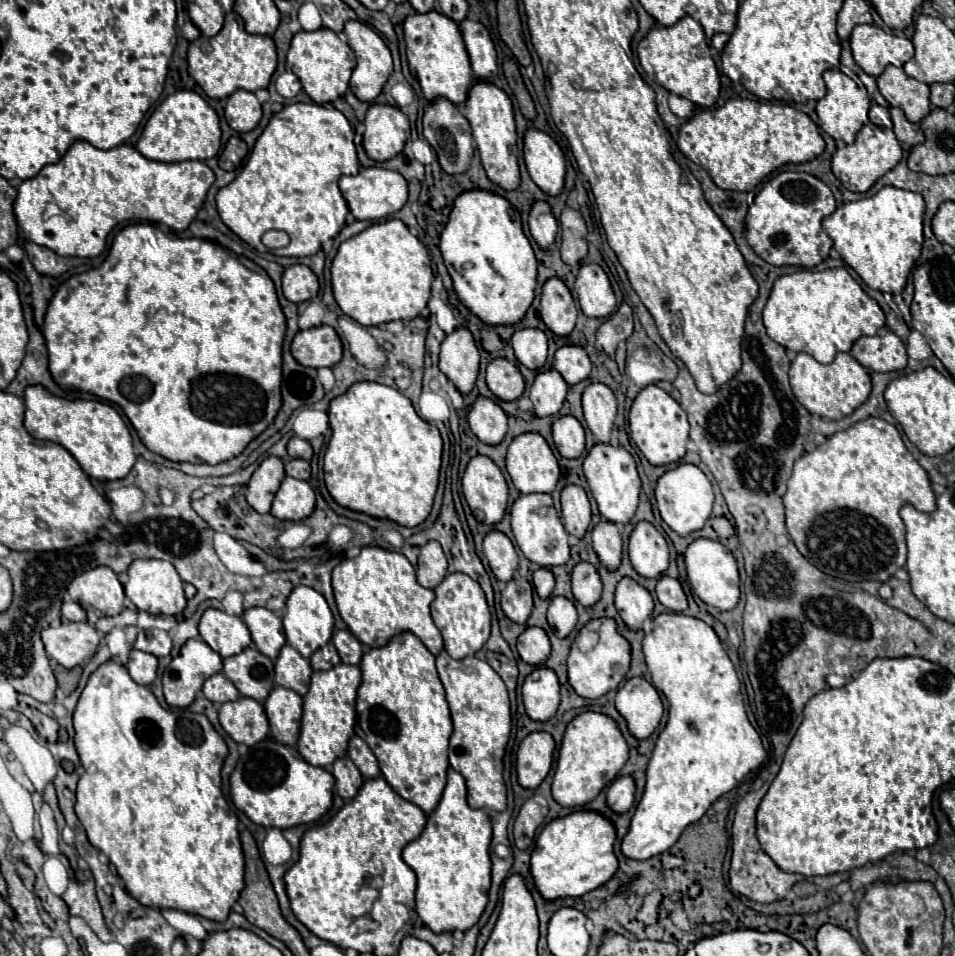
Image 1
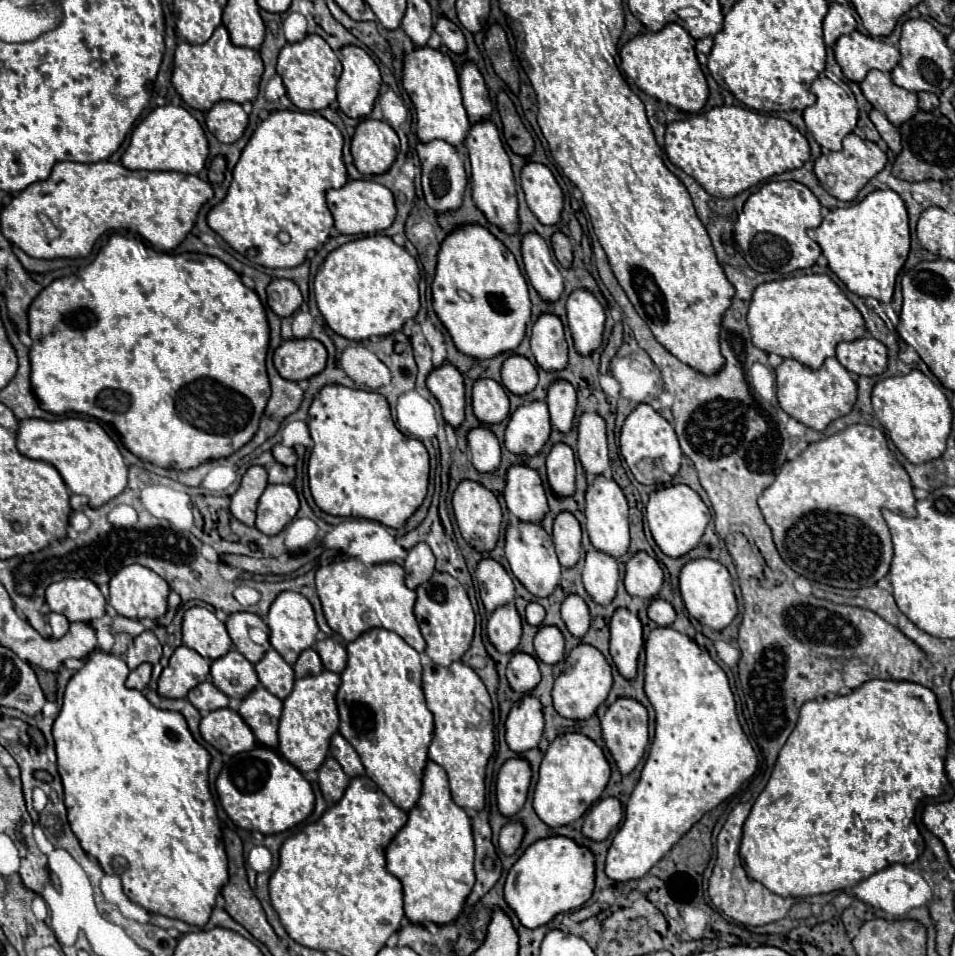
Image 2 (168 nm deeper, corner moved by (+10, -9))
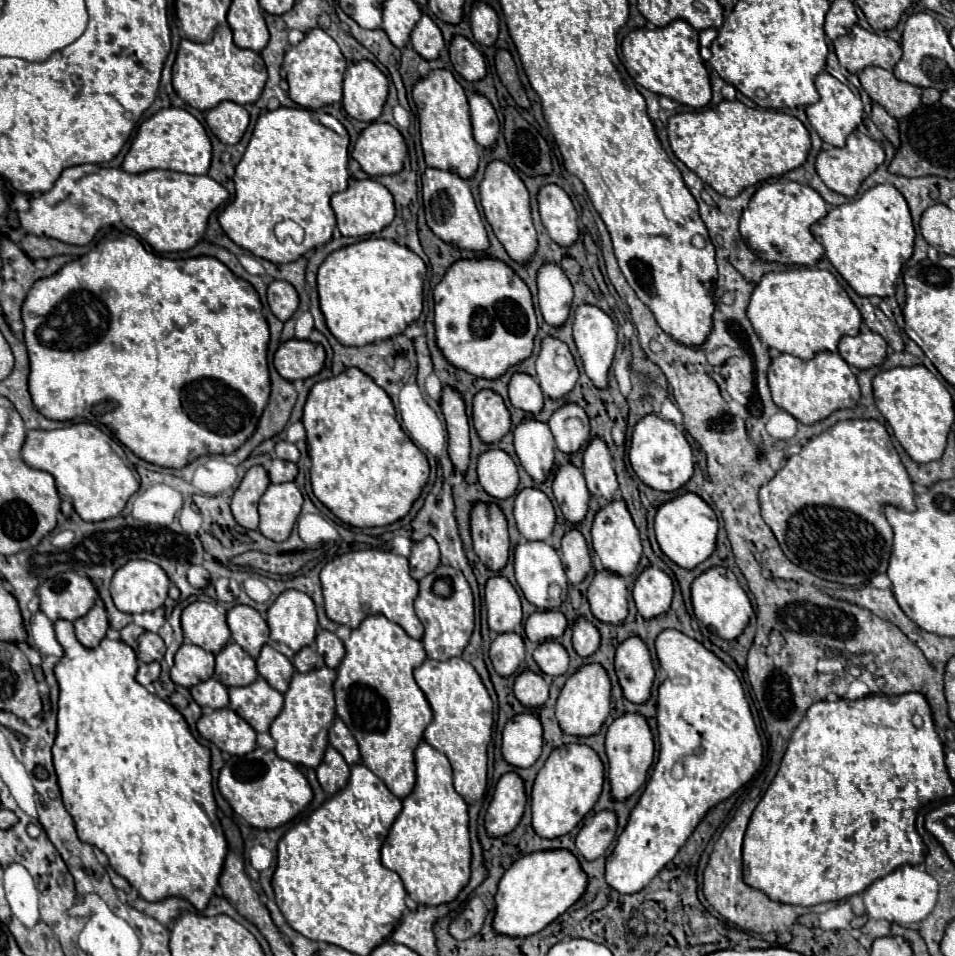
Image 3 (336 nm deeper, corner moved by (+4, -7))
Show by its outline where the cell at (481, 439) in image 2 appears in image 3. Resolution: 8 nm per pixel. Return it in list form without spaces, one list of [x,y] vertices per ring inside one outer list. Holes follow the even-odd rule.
[[[493,448],[481,454],[477,462],[477,474],[479,474],[479,484],[491,498],[505,500],[515,496],[519,486],[517,466],[513,458],[503,450]]]

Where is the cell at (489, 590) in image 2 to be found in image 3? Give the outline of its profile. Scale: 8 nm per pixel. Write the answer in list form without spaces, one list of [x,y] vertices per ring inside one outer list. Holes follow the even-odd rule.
[[[503,576],[489,578],[485,586],[485,604],[487,604],[487,622],[491,632],[509,634],[519,628],[521,602],[507,578]]]

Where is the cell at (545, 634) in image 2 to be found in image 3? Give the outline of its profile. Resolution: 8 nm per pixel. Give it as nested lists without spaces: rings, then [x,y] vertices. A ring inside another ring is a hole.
[[[547,640],[539,644],[537,650],[533,652],[533,660],[537,662],[539,670],[547,676],[561,676],[567,672],[569,666],[569,656],[565,648],[555,640]]]

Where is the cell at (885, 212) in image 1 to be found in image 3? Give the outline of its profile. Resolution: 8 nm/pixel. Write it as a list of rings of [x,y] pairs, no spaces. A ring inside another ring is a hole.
[[[889,184],[869,188],[859,200],[833,206],[825,218],[811,226],[813,236],[823,244],[829,262],[845,282],[861,296],[895,296],[895,284],[903,264],[913,254],[913,222],[901,192]]]

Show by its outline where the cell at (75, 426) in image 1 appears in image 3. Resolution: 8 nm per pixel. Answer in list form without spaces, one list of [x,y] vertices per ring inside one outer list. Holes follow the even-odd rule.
[[[87,422],[59,430],[29,430],[21,458],[27,466],[49,472],[55,478],[57,492],[71,498],[75,512],[85,522],[119,516],[127,500],[139,490],[139,476],[127,462],[123,448],[109,434]]]

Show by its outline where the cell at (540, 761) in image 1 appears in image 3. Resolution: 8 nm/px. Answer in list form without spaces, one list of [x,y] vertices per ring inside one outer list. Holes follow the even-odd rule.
[[[503,774],[495,786],[493,798],[485,814],[485,830],[491,838],[501,838],[515,830],[525,810],[525,786],[523,780],[515,774]]]

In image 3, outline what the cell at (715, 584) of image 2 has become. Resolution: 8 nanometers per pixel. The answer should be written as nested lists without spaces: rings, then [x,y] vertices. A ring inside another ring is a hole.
[[[715,566],[703,572],[699,578],[695,578],[691,586],[691,596],[693,596],[691,600],[693,600],[693,612],[697,620],[701,620],[709,630],[713,630],[723,640],[735,640],[745,630],[753,614],[749,596],[739,586],[735,574],[729,568]]]

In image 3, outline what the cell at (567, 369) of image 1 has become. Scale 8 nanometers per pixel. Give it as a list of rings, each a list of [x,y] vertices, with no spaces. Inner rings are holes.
[[[577,404],[561,406],[549,418],[549,428],[557,448],[565,454],[575,454],[589,440],[589,418]]]

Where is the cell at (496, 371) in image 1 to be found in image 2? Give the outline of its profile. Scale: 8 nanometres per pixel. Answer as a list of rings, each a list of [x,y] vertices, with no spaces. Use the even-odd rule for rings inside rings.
[[[479,378],[473,386],[473,412],[483,424],[495,424],[507,418],[509,398],[505,388],[493,378]]]

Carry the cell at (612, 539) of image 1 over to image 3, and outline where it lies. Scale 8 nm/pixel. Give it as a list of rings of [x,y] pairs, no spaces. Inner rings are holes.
[[[607,570],[597,572],[589,590],[587,600],[597,620],[613,626],[621,626],[627,618],[627,586],[625,580]]]

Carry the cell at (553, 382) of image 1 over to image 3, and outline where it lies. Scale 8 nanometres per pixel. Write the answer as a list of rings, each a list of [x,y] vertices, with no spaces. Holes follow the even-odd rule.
[[[531,418],[515,428],[515,452],[525,472],[537,482],[545,482],[553,470],[555,440],[547,424]]]

